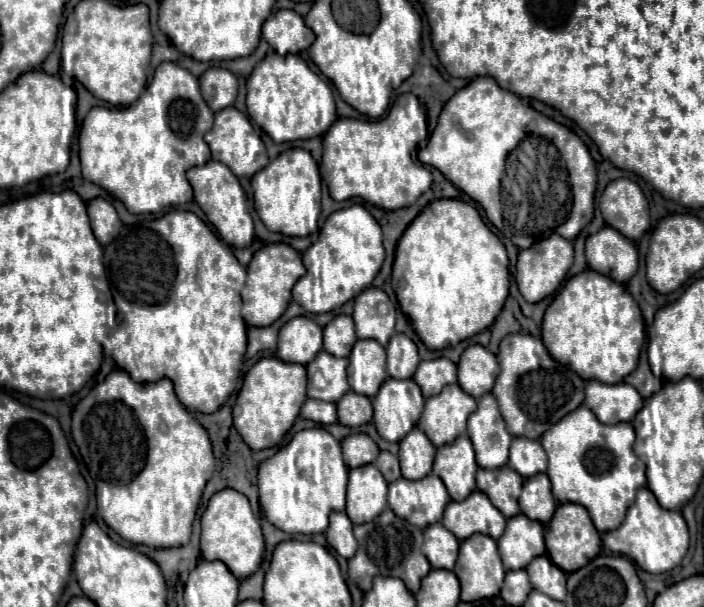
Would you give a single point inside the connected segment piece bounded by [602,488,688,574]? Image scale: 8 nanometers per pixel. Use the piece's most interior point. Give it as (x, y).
(656, 540)

